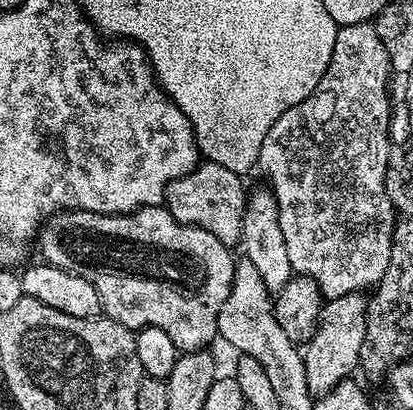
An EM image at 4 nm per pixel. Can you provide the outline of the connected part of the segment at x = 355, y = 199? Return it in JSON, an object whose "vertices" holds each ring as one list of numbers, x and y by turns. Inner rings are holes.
{"vertices":[[361,22,351,26,343,26,336,36,336,44,332,48,332,60,312,96,308,96,300,104,288,108,276,124,264,136,264,144,260,148,257,169,266,173,269,189,274,192,274,199,278,205,278,219,280,220,280,232,284,232,284,248,288,248,288,260,291,271,295,275,310,278,318,285,320,293,325,299,339,298,340,296,361,293,365,286,373,287,381,282,384,272,388,268,390,249,394,243,394,205,390,197,386,195,386,169,388,168,388,156,390,155,390,54,384,48,376,28,370,22]]}

